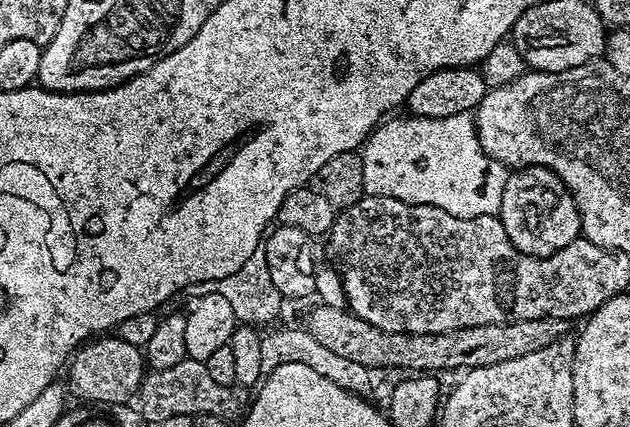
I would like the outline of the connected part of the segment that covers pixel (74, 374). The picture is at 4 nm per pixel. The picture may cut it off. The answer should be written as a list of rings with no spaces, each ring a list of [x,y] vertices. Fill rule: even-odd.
[[[113,336],[90,340],[72,355],[67,366],[67,386],[72,397],[74,394],[85,402],[125,402],[140,391],[141,380],[147,373],[142,347],[132,346],[125,338],[109,337]]]

